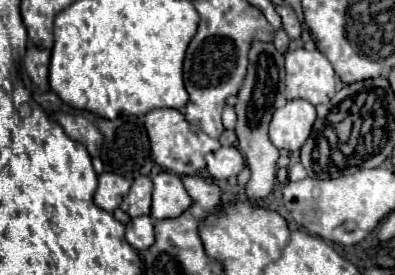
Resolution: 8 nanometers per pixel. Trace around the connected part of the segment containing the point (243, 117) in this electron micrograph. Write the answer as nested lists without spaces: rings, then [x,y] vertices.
[[[255,40],[249,48],[249,66],[247,76],[243,80],[243,86],[237,92],[237,138],[239,138],[239,150],[247,160],[247,166],[251,168],[251,180],[247,182],[247,196],[249,200],[263,200],[275,184],[275,172],[277,172],[277,158],[279,150],[269,142],[267,126],[277,106],[283,106],[285,100],[285,68],[283,68],[285,56],[277,52],[273,42],[261,42]]]

